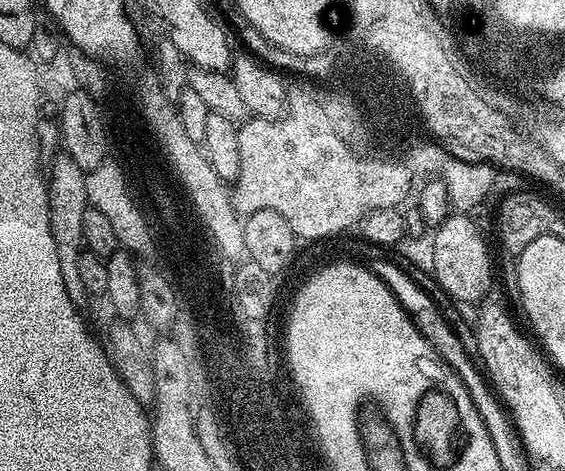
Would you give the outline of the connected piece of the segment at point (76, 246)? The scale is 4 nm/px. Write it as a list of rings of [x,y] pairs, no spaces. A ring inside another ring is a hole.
[[[57,153],[52,162],[52,174],[47,175],[48,207],[50,208],[50,236],[54,236],[54,248],[58,252],[58,264],[62,268],[62,280],[66,284],[66,292],[73,304],[85,301],[82,280],[78,278],[78,260],[85,249],[82,234],[82,216],[89,210],[88,193],[86,192],[86,172],[70,160],[66,153]]]

